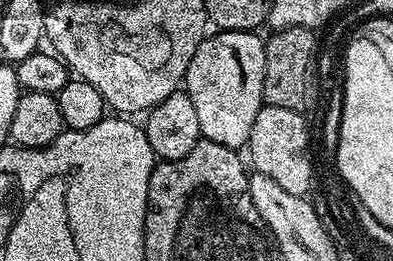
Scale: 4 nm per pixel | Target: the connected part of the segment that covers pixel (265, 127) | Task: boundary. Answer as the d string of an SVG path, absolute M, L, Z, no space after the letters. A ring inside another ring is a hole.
M262 105L255 117L255 125L251 125L251 137L247 144L248 162L253 162L252 170L258 175L275 181L275 185L287 189L287 193L308 196L309 186L313 183L313 163L309 160L309 127L305 124L306 116L299 111Z

